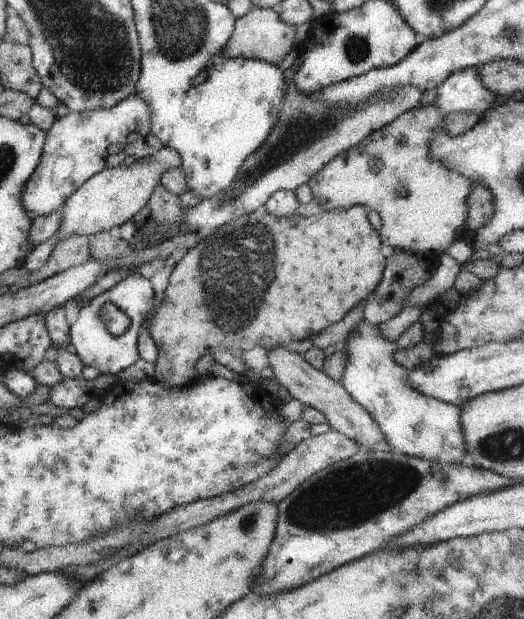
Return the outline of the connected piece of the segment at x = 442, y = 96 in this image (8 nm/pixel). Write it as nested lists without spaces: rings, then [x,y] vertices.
[[[472,67],[452,72],[437,86],[433,104],[436,104],[436,108],[444,115],[464,112],[476,114],[482,119],[486,110],[495,106],[495,97],[496,94],[482,84],[476,67]]]

